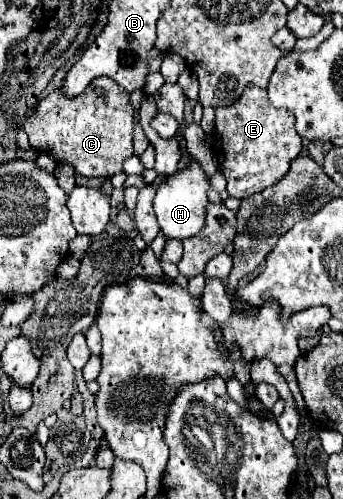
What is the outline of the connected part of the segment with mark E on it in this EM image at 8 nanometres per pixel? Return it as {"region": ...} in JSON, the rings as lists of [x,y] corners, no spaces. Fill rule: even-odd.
{"region":[[[248,85],[232,107],[216,109],[212,149],[218,159],[218,171],[226,177],[228,195],[244,199],[264,191],[286,175],[292,159],[302,151],[302,137],[298,135],[294,115],[288,109],[274,107],[264,89]]]}

